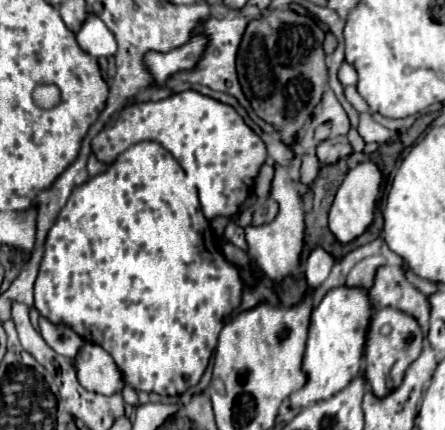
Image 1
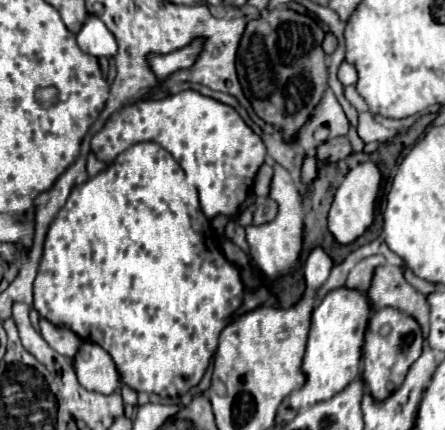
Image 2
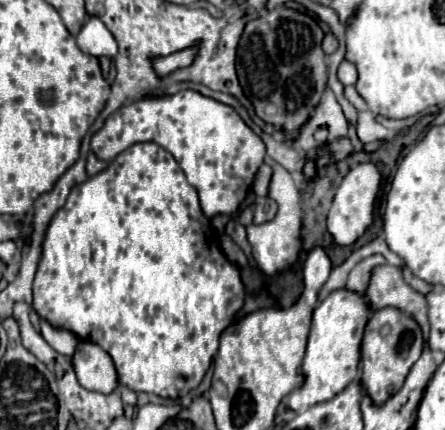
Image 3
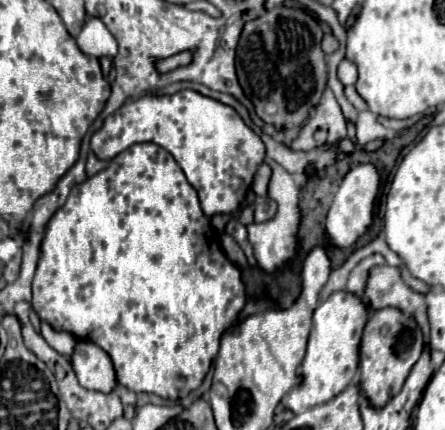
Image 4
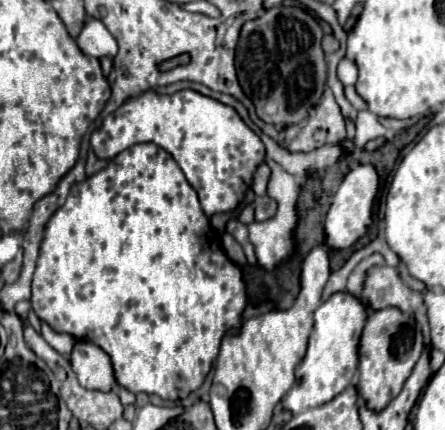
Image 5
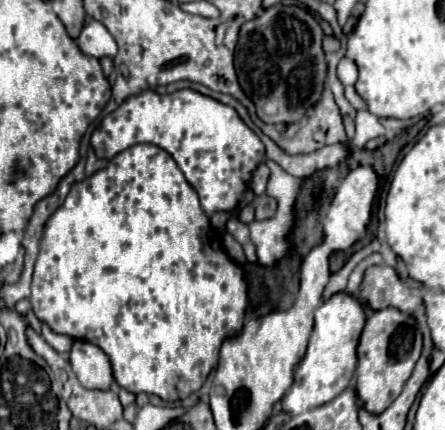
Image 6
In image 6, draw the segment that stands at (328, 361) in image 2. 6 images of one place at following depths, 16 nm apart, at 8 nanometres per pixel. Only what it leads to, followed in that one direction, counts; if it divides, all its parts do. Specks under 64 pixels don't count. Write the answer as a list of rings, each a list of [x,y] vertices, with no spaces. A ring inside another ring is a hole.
[[[346,292],[332,294],[314,314],[314,330],[308,340],[308,350],[296,366],[294,384],[282,398],[282,408],[290,414],[300,414],[322,406],[344,392],[356,374],[356,346],[366,322],[364,306]]]

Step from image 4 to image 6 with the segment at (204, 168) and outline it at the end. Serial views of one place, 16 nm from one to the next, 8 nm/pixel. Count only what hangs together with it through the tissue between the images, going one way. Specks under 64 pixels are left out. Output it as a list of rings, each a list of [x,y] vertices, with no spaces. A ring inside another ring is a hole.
[[[188,88],[164,96],[146,90],[128,98],[102,120],[90,138],[96,156],[108,160],[140,142],[156,144],[176,160],[188,184],[198,192],[206,214],[234,210],[252,180],[252,172],[264,160],[264,144],[234,108]]]

